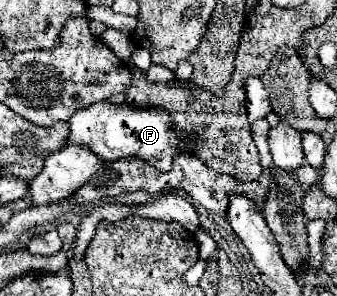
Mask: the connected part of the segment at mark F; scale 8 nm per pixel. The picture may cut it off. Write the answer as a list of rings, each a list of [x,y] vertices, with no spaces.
[[[95,102],[83,110],[77,110],[69,118],[67,144],[87,146],[101,162],[117,160],[123,156],[139,156],[153,164],[157,170],[171,170],[171,160],[179,154],[181,140],[189,140],[187,134],[177,134],[171,128],[171,120],[161,108],[131,108],[127,104],[113,106],[109,102]]]

